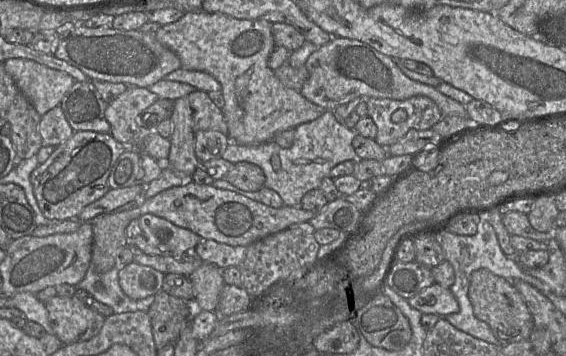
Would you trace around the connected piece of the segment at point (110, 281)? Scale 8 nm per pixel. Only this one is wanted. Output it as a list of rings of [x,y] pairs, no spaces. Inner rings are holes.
[[[116,263],[115,267],[108,272],[99,274],[90,264],[85,277],[76,285],[76,288],[87,291],[97,301],[111,307],[115,314],[135,311],[148,312],[155,300],[155,295],[139,300],[128,297],[119,285],[118,275],[121,268],[123,267]]]

